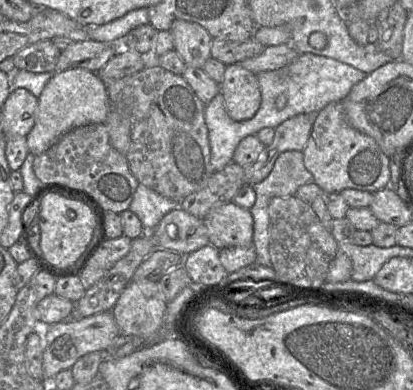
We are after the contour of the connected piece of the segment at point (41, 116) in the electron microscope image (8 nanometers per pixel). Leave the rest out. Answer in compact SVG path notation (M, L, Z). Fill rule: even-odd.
M80 68L56 72L38 97L35 123L26 135L29 153L40 155L75 128L90 124L105 124L109 111L109 96L98 74Z

